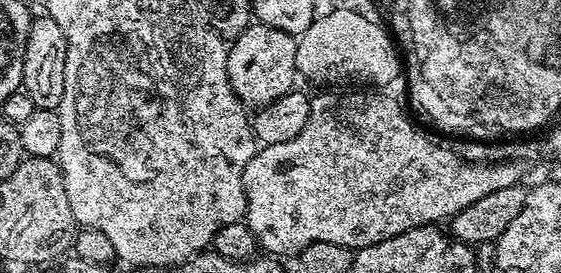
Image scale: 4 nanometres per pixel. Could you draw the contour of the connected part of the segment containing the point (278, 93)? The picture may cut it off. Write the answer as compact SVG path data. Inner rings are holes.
M254 21L250 23L238 39L232 40L227 57L227 77L231 81L231 89L238 95L241 102L249 109L260 109L266 107L268 103L274 103L279 97L283 97L287 92L294 90L298 82L299 74L296 67L296 47L297 39L281 29L269 28L264 23Z

